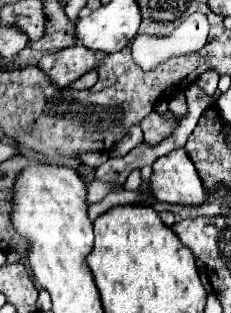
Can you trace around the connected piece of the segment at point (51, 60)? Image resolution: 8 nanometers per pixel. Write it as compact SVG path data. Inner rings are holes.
M74 44L70 48L46 54L38 66L50 74L52 82L56 82L56 86L66 86L72 84L74 80L78 80L80 76L84 76L86 72L94 70L94 60L100 62L100 58L104 60L108 54L100 52L100 50L88 50L82 44Z

